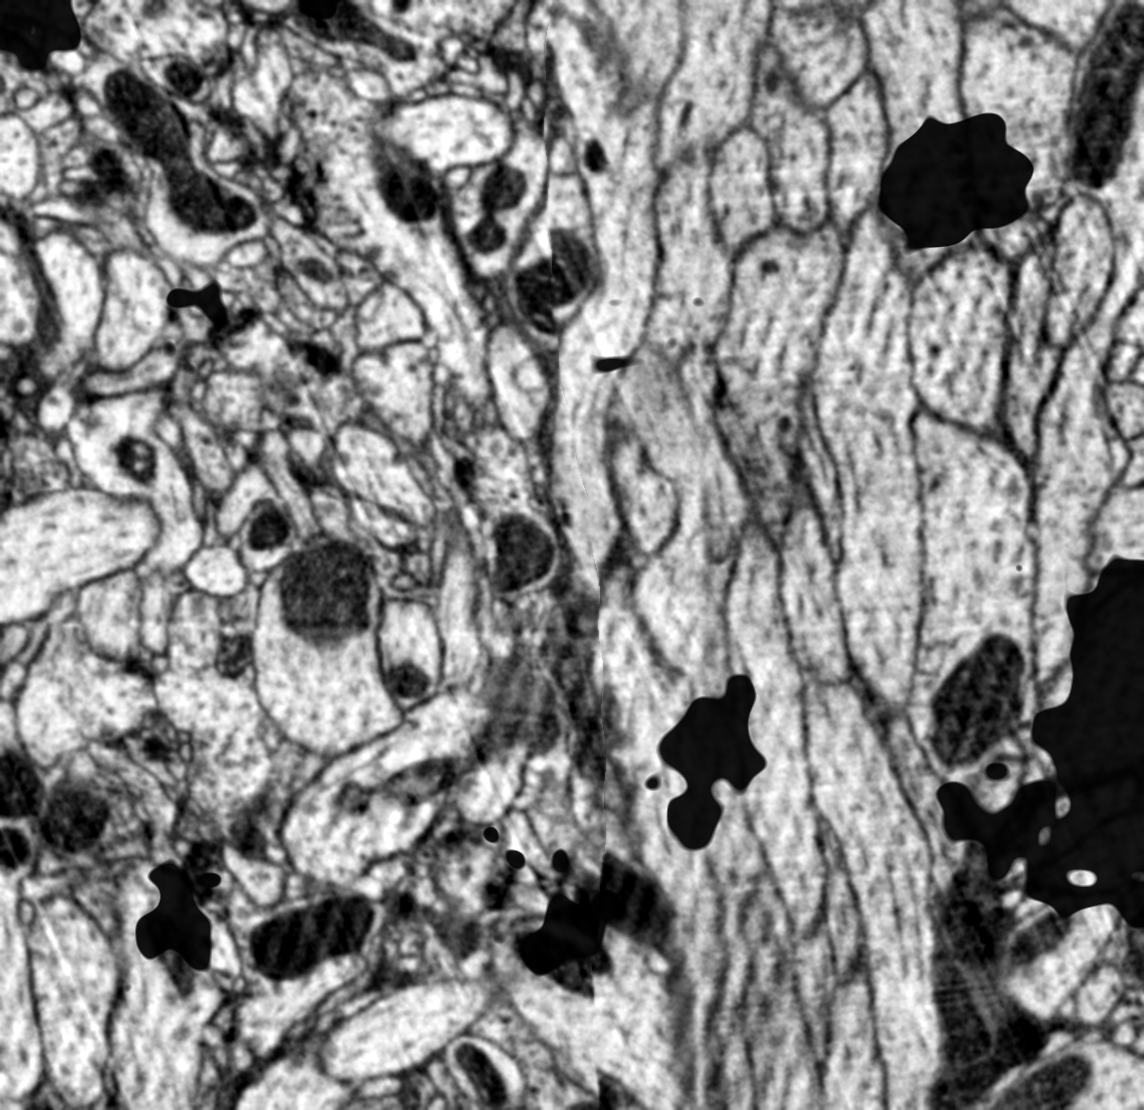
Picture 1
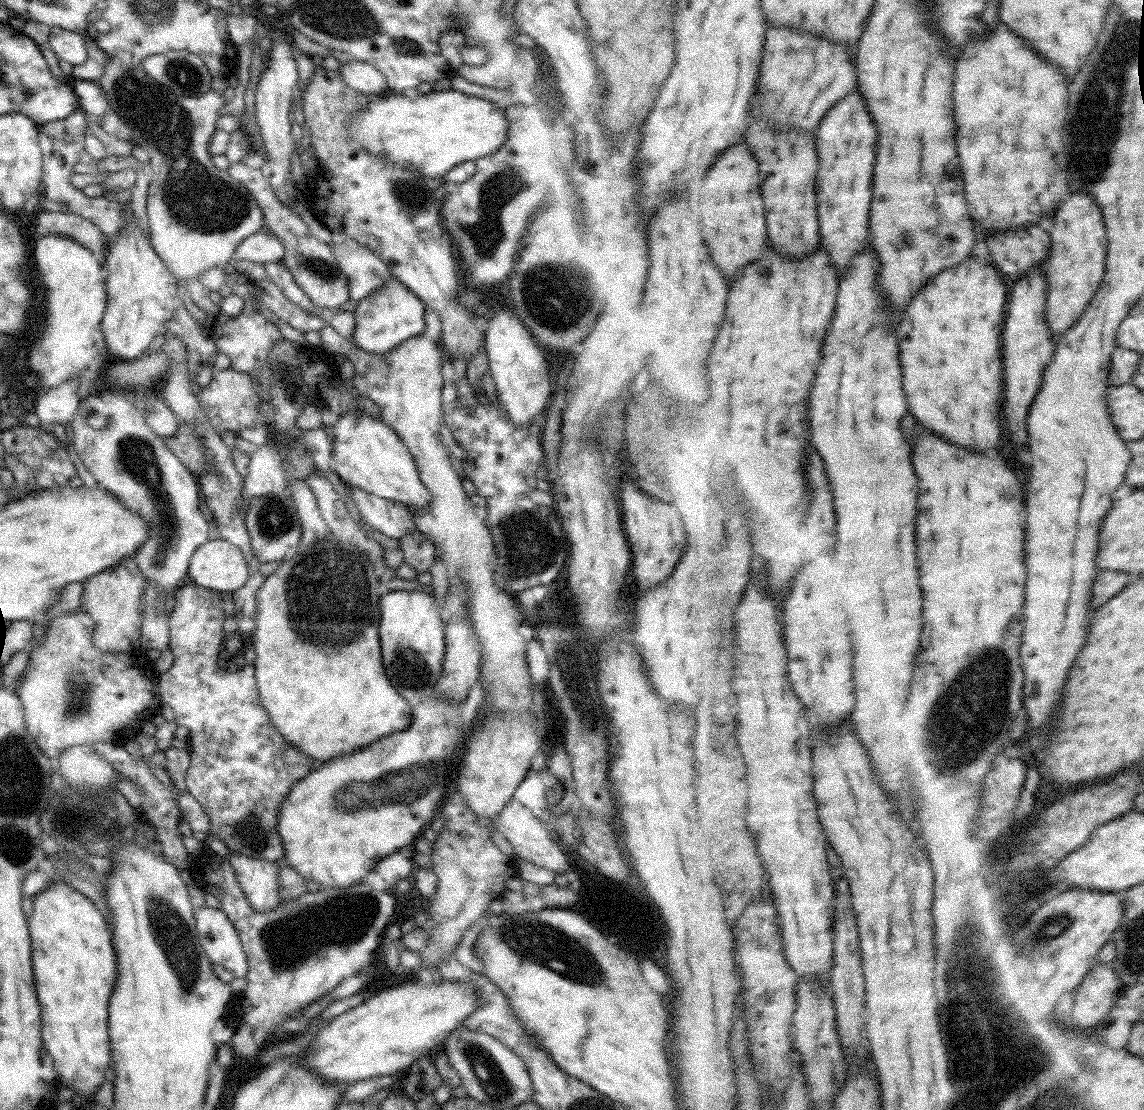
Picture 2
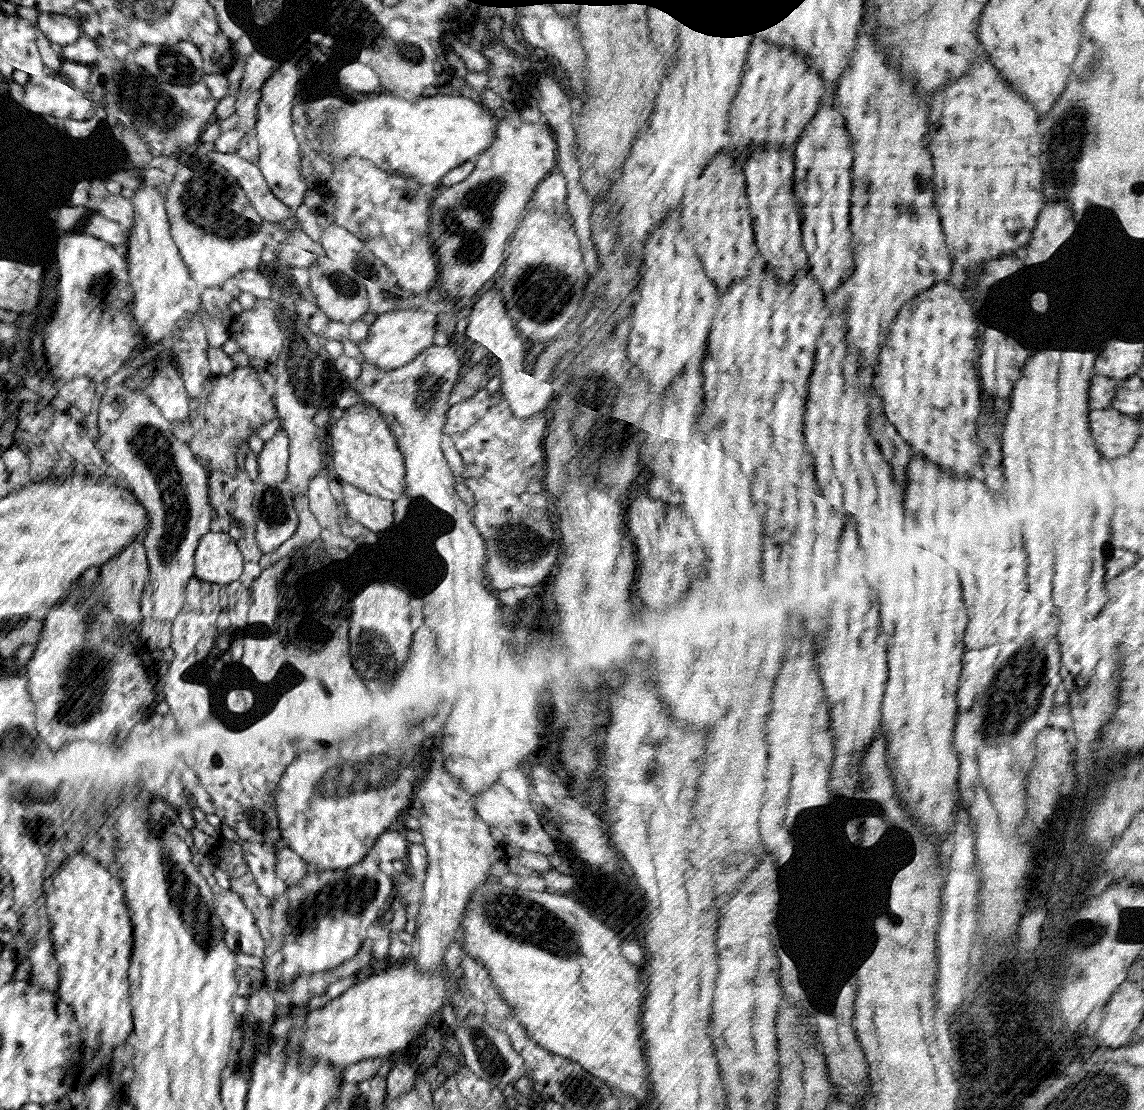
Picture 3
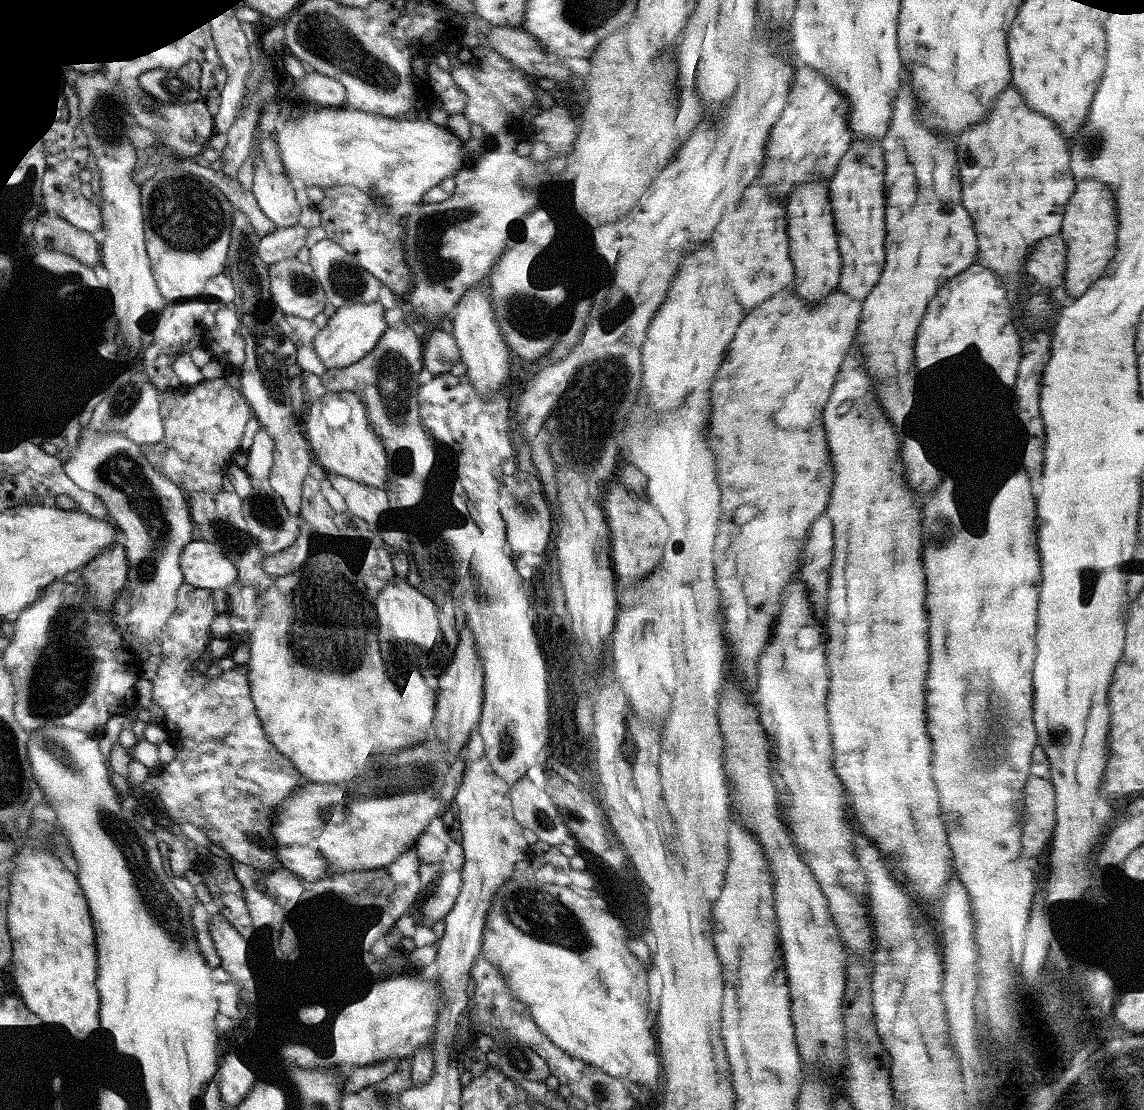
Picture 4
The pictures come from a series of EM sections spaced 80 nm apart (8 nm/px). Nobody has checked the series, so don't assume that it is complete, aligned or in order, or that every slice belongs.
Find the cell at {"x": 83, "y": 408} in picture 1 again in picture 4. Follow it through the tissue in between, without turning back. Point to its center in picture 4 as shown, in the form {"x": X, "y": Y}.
{"x": 152, "y": 510}

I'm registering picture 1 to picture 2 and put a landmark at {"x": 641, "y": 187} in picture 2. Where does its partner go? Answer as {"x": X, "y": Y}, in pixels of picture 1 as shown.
{"x": 645, "y": 182}

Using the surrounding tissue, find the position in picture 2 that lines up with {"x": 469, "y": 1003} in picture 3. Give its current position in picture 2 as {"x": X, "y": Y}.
{"x": 470, "y": 1025}

